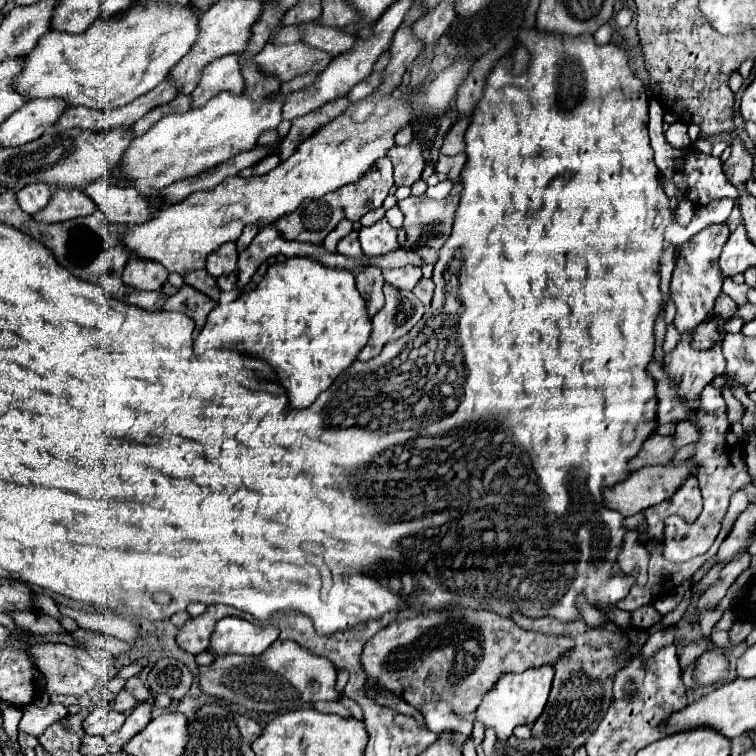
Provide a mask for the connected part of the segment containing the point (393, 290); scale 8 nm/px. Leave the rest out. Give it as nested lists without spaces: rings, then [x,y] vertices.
[[[384,283],[384,295],[386,303],[372,319],[374,329],[368,345],[358,355],[360,361],[374,359],[382,351],[384,343],[406,335],[426,311],[426,307],[420,303],[420,299],[416,299],[412,291],[400,291],[398,287]]]

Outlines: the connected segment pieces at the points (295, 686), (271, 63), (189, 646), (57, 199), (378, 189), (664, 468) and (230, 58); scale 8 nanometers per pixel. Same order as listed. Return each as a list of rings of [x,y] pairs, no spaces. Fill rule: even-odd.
[[[274,641],[264,653],[254,657],[218,657],[210,665],[200,667],[198,681],[202,693],[236,703],[256,713],[286,713],[300,709],[304,703],[336,701],[340,697],[334,691],[336,671],[332,669],[332,663],[310,651],[304,651],[304,647],[292,641]]]
[[[304,41],[292,45],[268,43],[268,47],[264,47],[264,51],[260,51],[252,61],[262,71],[276,75],[284,83],[308,71],[324,71],[332,61],[332,55],[310,47]]]
[[[214,605],[214,607],[208,607],[206,613],[202,613],[198,617],[190,617],[176,635],[178,645],[192,655],[206,651],[214,623],[218,619],[222,619],[224,615],[234,615],[234,609],[224,607],[224,605]]]
[[[52,185],[48,187],[52,189],[52,199],[48,207],[44,207],[44,211],[38,211],[34,215],[36,221],[60,223],[60,221],[92,215],[92,211],[96,211],[96,203],[92,203],[92,199],[88,199],[88,195],[84,195],[82,189],[62,189]]]
[[[388,157],[378,159],[374,163],[374,167],[356,183],[350,183],[346,187],[340,187],[338,191],[332,191],[320,199],[306,199],[306,203],[300,203],[300,207],[296,211],[292,211],[292,215],[284,215],[276,221],[278,231],[284,235],[284,239],[296,239],[296,241],[310,241],[310,243],[322,243],[324,237],[338,225],[340,219],[344,219],[344,215],[350,221],[358,221],[364,213],[368,213],[370,209],[378,209],[382,207],[390,187],[394,185],[392,181],[392,163]]]
[[[682,461],[680,465],[654,465],[654,467],[636,469],[622,483],[604,491],[604,505],[608,503],[610,509],[616,509],[616,511],[624,513],[624,517],[630,517],[664,499],[670,499],[678,491],[678,487],[694,475],[694,467],[696,465],[692,461]]]
[[[224,55],[204,67],[198,87],[192,91],[194,107],[202,107],[220,91],[242,93],[244,91],[244,77],[240,75],[238,55]]]

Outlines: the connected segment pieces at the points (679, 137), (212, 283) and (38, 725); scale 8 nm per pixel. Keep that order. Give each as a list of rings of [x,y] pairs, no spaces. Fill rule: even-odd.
[[[682,121],[672,123],[672,125],[668,127],[668,131],[666,131],[666,141],[668,141],[672,147],[676,147],[676,149],[690,147],[690,145],[692,145],[692,141],[688,139],[686,129],[688,129],[688,125],[686,125],[686,123],[682,123]]]
[[[206,269],[192,271],[192,273],[184,275],[184,281],[186,281],[188,285],[192,285],[194,289],[198,289],[198,291],[206,293],[206,295],[208,295],[208,297],[212,297],[214,301],[218,301],[218,299],[220,299],[220,295],[222,295],[220,287],[216,285],[216,279],[214,279],[212,275],[208,275],[208,271],[206,271]]]
[[[50,703],[46,709],[38,709],[34,705],[28,705],[28,707],[24,707],[24,715],[18,725],[18,731],[24,735],[40,737],[46,727],[50,727],[52,723],[56,723],[58,719],[62,719],[66,715],[68,715],[68,711],[64,705]]]

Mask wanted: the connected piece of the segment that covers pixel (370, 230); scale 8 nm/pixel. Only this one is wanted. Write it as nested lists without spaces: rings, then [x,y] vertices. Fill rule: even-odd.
[[[380,219],[370,227],[360,227],[360,245],[366,255],[384,255],[398,247],[396,229],[388,223],[388,219]]]

